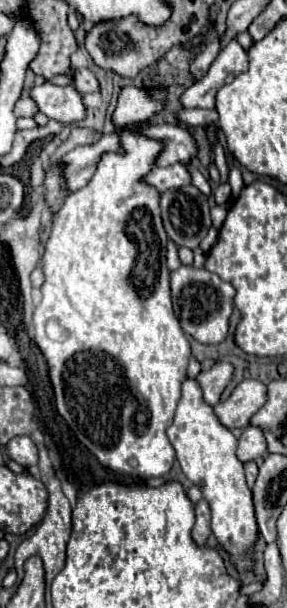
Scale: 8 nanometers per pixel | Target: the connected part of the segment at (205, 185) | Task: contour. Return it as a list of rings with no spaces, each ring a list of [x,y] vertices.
[[[187,164],[187,168],[191,173],[192,184],[196,186],[203,194],[209,197],[211,195],[211,187],[208,179],[192,164]]]

